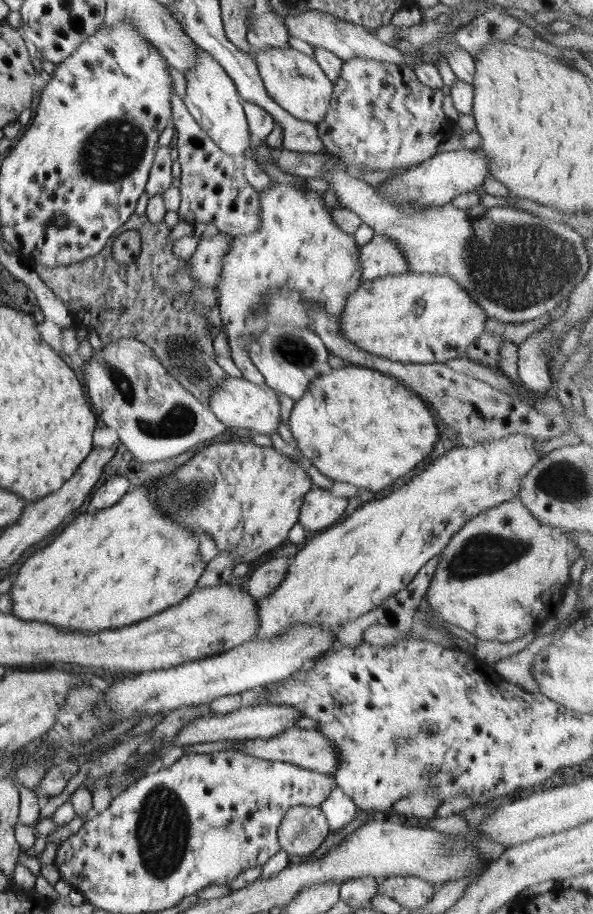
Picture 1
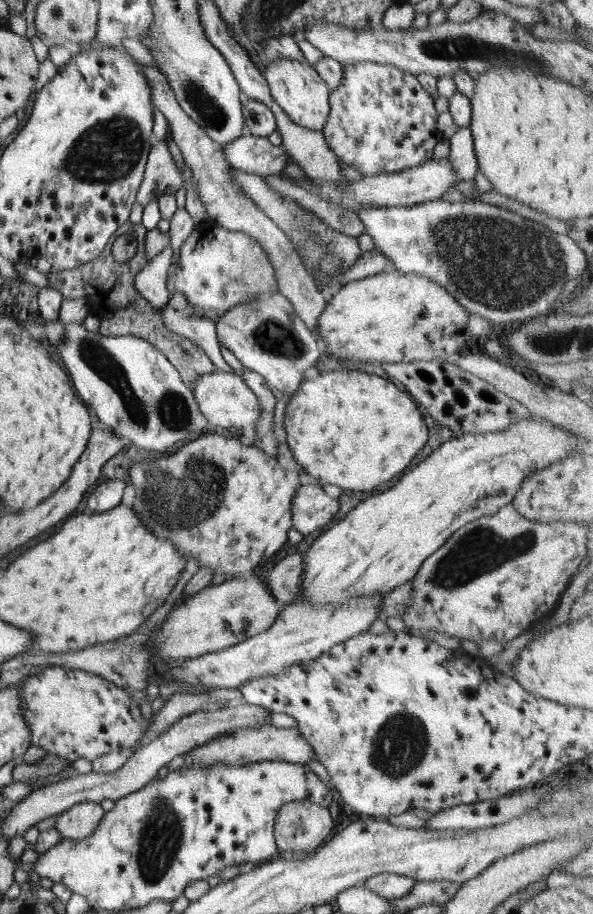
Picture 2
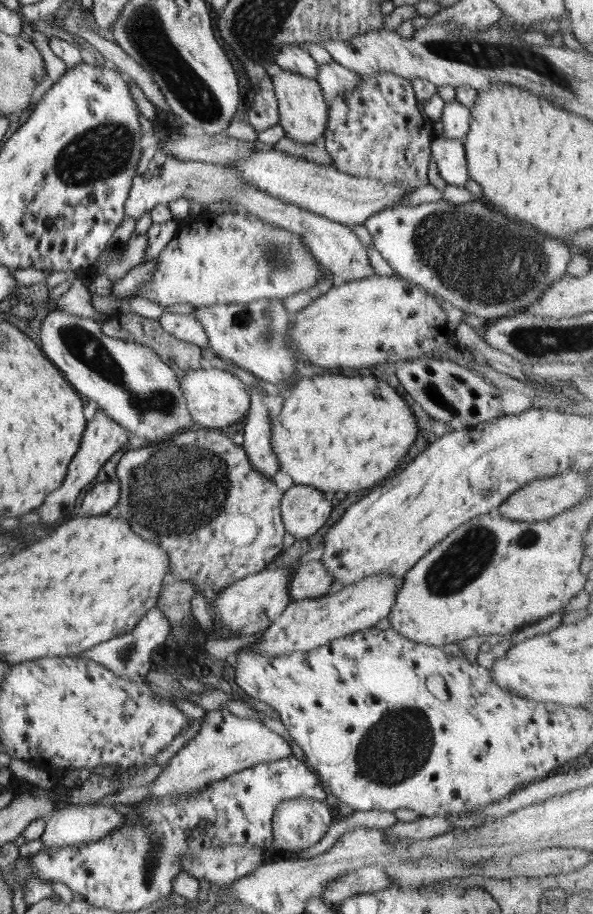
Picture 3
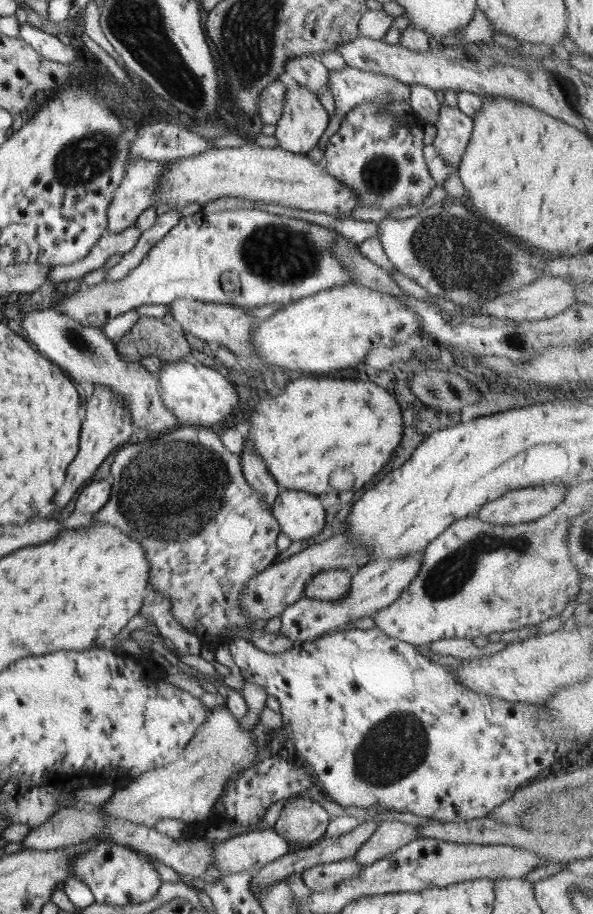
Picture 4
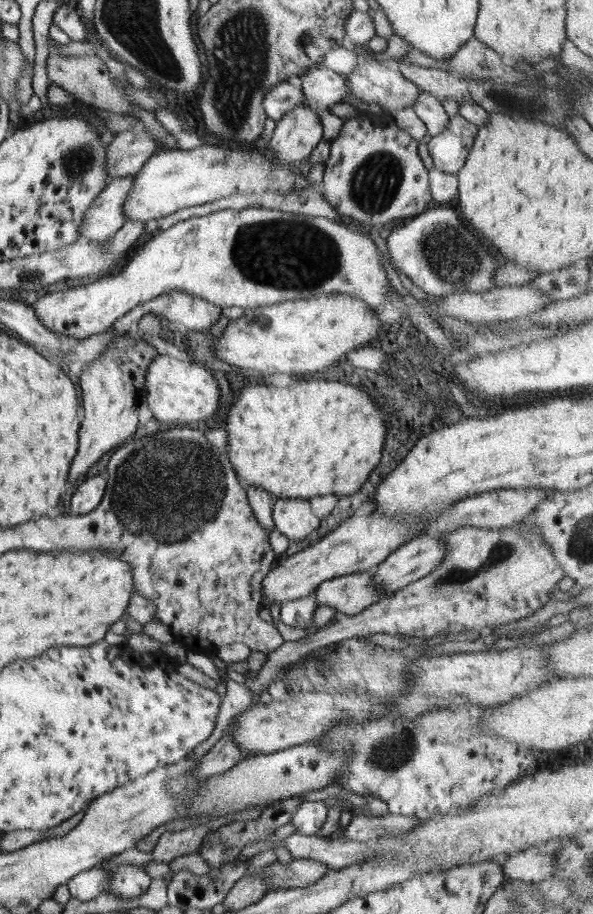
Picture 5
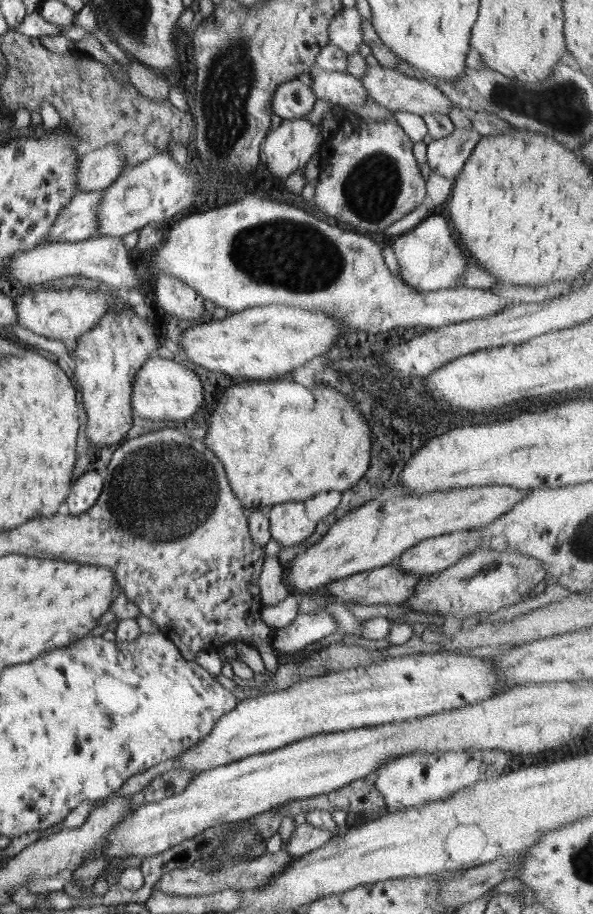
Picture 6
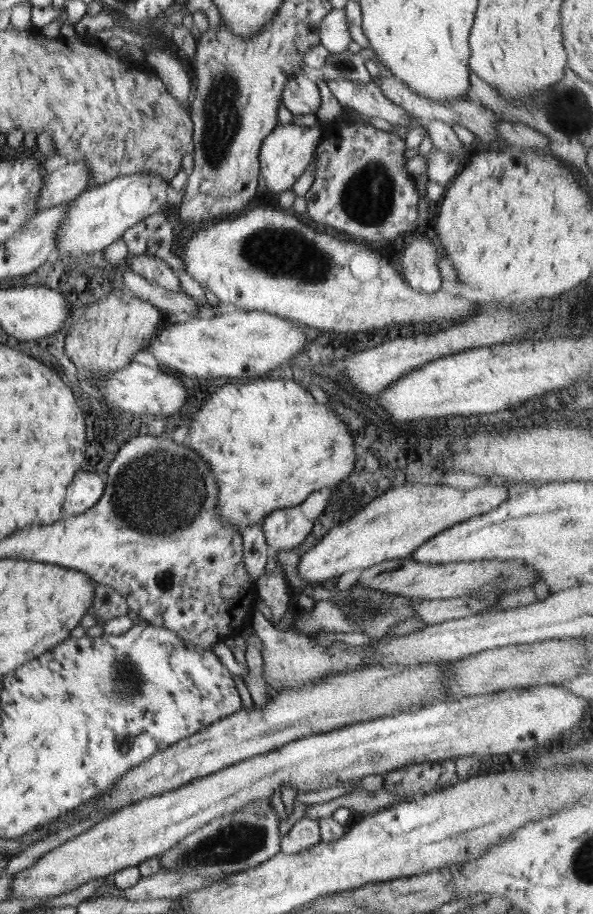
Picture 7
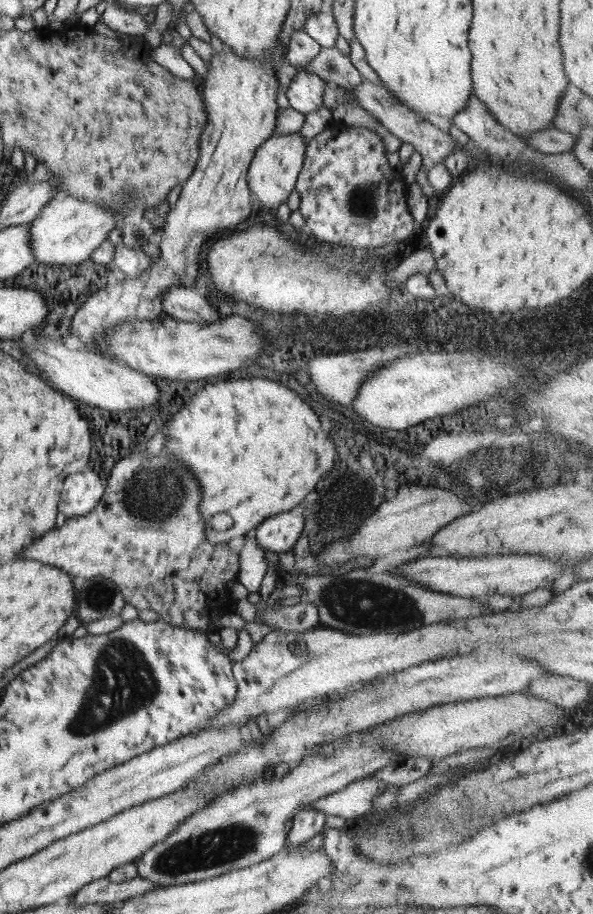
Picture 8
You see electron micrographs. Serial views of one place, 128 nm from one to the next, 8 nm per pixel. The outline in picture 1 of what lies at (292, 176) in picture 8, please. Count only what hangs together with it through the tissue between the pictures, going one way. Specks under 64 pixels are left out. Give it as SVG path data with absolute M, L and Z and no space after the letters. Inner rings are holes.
M292 47L258 49L253 52L260 78L270 98L297 120L318 125L330 109L333 82L318 61Z

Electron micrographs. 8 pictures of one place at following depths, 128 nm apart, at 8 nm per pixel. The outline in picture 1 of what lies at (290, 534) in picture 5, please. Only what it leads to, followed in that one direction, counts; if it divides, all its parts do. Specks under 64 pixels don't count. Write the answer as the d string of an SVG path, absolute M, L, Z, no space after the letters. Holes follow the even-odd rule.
M314 486L304 495L299 522L307 531L328 529L342 518L348 500L335 496L329 490Z

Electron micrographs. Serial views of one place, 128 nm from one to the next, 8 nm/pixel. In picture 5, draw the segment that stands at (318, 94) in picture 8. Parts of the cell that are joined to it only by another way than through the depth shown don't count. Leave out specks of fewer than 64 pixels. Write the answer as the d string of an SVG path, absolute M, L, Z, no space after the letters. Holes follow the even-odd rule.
M288 81L279 82L273 86L263 98L266 117L275 122L284 118L289 110L304 104L306 104L305 94L300 87L288 83Z

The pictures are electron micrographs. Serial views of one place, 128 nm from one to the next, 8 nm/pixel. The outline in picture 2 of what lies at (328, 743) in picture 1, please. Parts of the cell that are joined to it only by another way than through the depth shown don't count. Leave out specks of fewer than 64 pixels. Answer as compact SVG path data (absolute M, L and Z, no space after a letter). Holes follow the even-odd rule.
M270 724L255 726L255 728L241 728L235 732L223 734L214 740L205 742L188 752L184 765L211 765L224 763L227 765L249 765L260 761L282 761L294 764L304 764L315 758L314 749L300 734L298 727L276 727Z

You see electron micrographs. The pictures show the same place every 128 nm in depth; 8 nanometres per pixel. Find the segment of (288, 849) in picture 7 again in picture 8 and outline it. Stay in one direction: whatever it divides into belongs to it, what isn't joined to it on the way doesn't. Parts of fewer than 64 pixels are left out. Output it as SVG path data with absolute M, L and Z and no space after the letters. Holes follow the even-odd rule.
M303 809L299 811L292 821L292 828L287 834L287 840L290 845L304 845L308 840L312 840L314 836L318 835L324 825L326 825L327 816L322 811L316 809Z

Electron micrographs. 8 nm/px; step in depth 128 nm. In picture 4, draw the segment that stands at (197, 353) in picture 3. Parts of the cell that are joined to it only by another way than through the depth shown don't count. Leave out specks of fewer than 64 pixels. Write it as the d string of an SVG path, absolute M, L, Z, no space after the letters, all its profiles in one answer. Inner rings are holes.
M146 315L136 320L117 347L126 362L140 362L144 357L155 355L161 361L180 363L191 356L190 344L181 329Z

